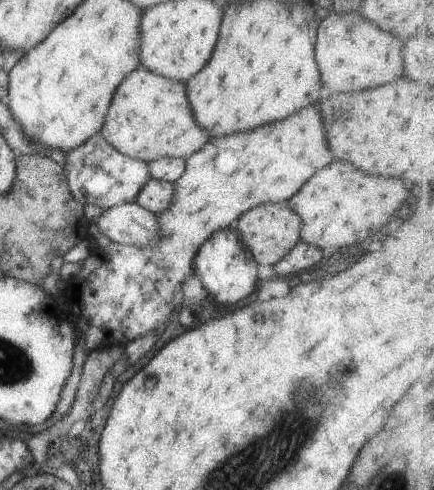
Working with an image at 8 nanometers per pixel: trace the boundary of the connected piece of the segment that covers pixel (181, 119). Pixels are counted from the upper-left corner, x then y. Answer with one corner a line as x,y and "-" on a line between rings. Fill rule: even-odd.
141,64
114,90
100,133
115,150
146,163
161,157
186,159
209,139
207,131
194,122
185,84
155,74

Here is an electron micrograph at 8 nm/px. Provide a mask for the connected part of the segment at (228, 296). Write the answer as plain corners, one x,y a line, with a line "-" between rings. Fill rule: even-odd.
231,225
209,234
198,246
197,252
192,258
192,272
213,298
213,304
231,306
257,289
259,279
256,263
251,253
239,240
235,226

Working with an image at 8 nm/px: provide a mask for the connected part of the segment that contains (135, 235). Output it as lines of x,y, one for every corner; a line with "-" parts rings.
133,201
105,209
93,222
111,243
145,246
158,241
156,216

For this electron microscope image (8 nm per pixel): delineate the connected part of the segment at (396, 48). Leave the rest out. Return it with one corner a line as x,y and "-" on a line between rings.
328,12
319,22
314,57
321,76
321,84
330,94
337,92
359,92
363,88
381,86
403,74
401,62
401,40
393,34
379,30
355,12
335,14

